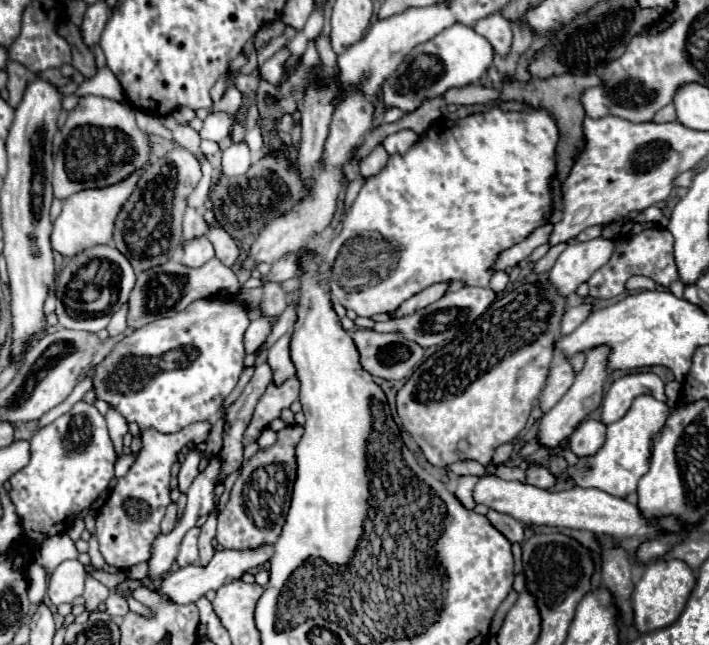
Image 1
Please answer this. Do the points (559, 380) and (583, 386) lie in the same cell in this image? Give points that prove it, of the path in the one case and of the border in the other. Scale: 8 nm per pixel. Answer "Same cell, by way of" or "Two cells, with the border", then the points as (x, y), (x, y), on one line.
Two cells, with the border (543, 413), (551, 410), (569, 391), (576, 375)

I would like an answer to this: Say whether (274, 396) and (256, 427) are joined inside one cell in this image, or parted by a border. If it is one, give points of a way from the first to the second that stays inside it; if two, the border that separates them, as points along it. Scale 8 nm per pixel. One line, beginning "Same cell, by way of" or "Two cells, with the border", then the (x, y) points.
Same cell, by way of (272, 413)

